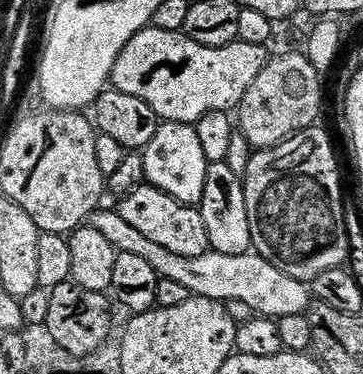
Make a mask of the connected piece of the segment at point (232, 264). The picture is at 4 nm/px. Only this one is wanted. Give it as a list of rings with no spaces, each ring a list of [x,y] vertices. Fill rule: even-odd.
[[[101,207],[94,212],[91,218],[91,228],[99,231],[107,243],[111,243],[118,253],[130,253],[140,255],[147,259],[155,270],[158,278],[166,277],[183,287],[187,287],[190,295],[206,297],[212,301],[228,303],[238,301],[247,303],[254,314],[272,319],[280,319],[287,315],[305,315],[308,311],[308,303],[311,300],[311,289],[308,284],[295,279],[290,273],[286,273],[280,264],[268,261],[265,257],[256,257],[256,252],[250,251],[243,255],[223,255],[212,251],[198,257],[180,257],[163,247],[159,243],[151,243],[147,235],[135,231],[127,219],[123,219],[120,211],[113,213],[106,207]]]

